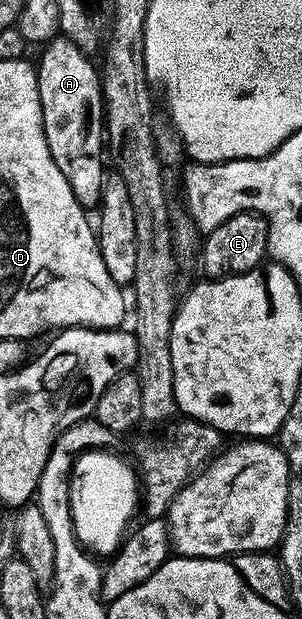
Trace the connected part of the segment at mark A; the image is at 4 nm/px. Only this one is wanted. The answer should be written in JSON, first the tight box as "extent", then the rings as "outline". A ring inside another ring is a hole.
{"extent":[36,35,106,211],"outline":[[[57,35],[43,46],[36,65],[38,95],[42,103],[42,123],[46,143],[58,171],[66,175],[74,199],[92,211],[99,206],[106,168],[106,134],[104,132],[104,90],[102,73],[91,65],[84,53],[70,39]]]}

